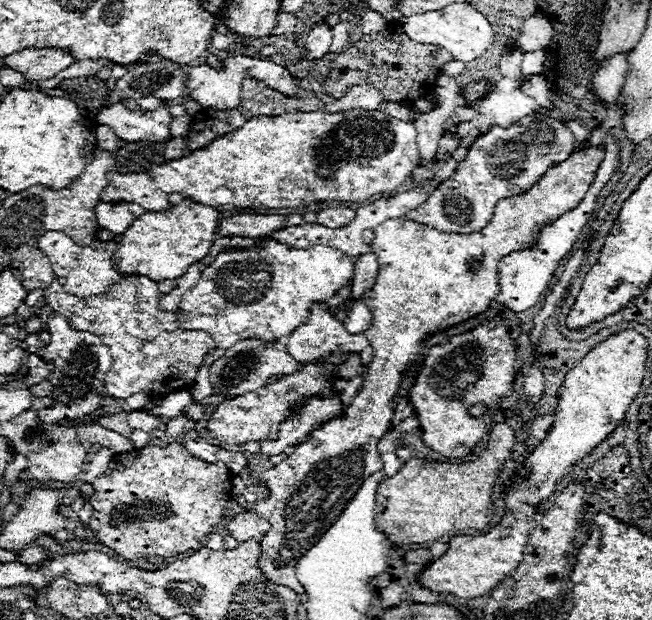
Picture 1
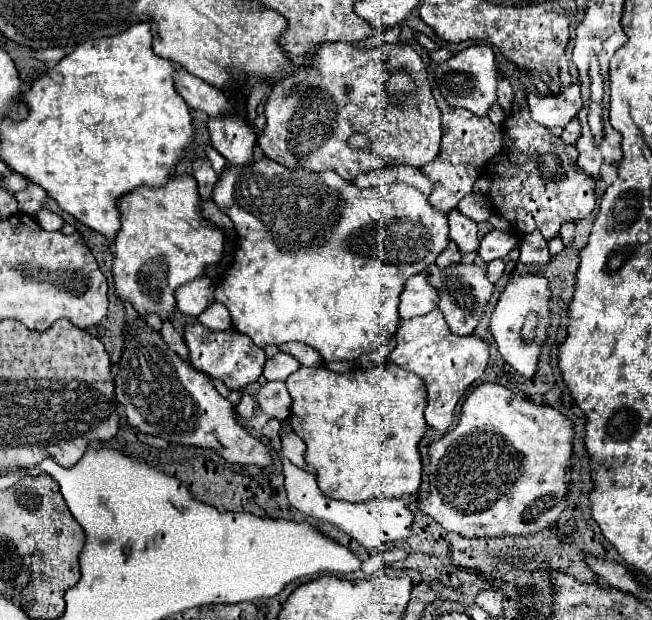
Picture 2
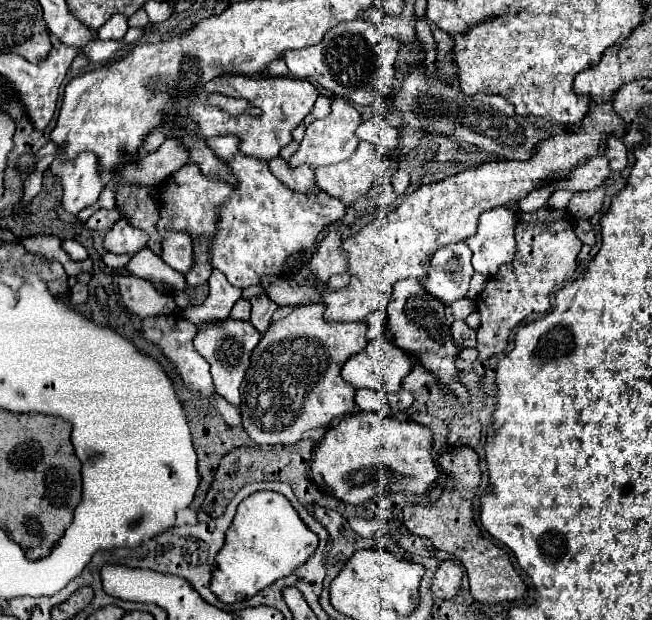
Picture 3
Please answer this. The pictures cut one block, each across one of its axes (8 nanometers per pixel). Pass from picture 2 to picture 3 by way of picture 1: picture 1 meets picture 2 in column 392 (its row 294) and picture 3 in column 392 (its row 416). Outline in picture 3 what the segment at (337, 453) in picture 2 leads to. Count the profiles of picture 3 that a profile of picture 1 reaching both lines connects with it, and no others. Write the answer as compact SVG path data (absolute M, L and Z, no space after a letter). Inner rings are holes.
M382 334L374 340L368 342L368 346L350 356L348 362L342 366L342 378L352 384L354 388L372 388L372 390L380 390L380 392L398 392L402 386L404 376L412 370L414 362L410 358L410 354L406 354L402 348L398 348L394 344L394 340L388 334Z

